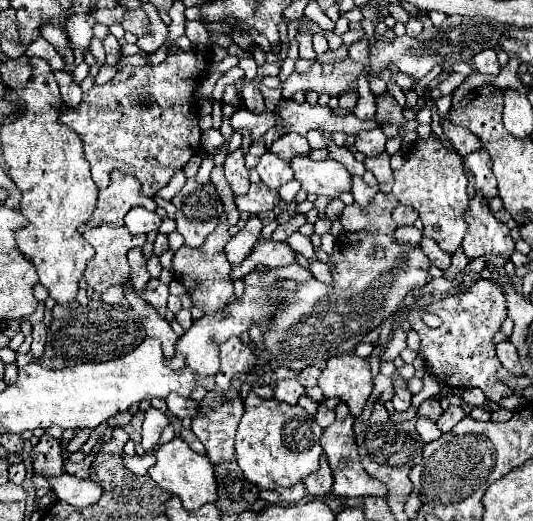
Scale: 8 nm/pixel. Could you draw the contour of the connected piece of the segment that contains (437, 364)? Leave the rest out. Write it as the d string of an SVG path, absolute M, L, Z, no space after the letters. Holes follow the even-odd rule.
M476 280L466 292L450 294L448 298L434 302L426 308L412 310L408 314L408 322L412 330L420 336L420 352L430 366L430 372L450 388L480 388L488 400L500 402L502 398L510 396L512 390L494 378L500 362L494 352L492 338L500 330L500 324L506 318L506 302L504 292L492 280ZM424 314L434 314L442 320L438 328L430 328L424 322Z

